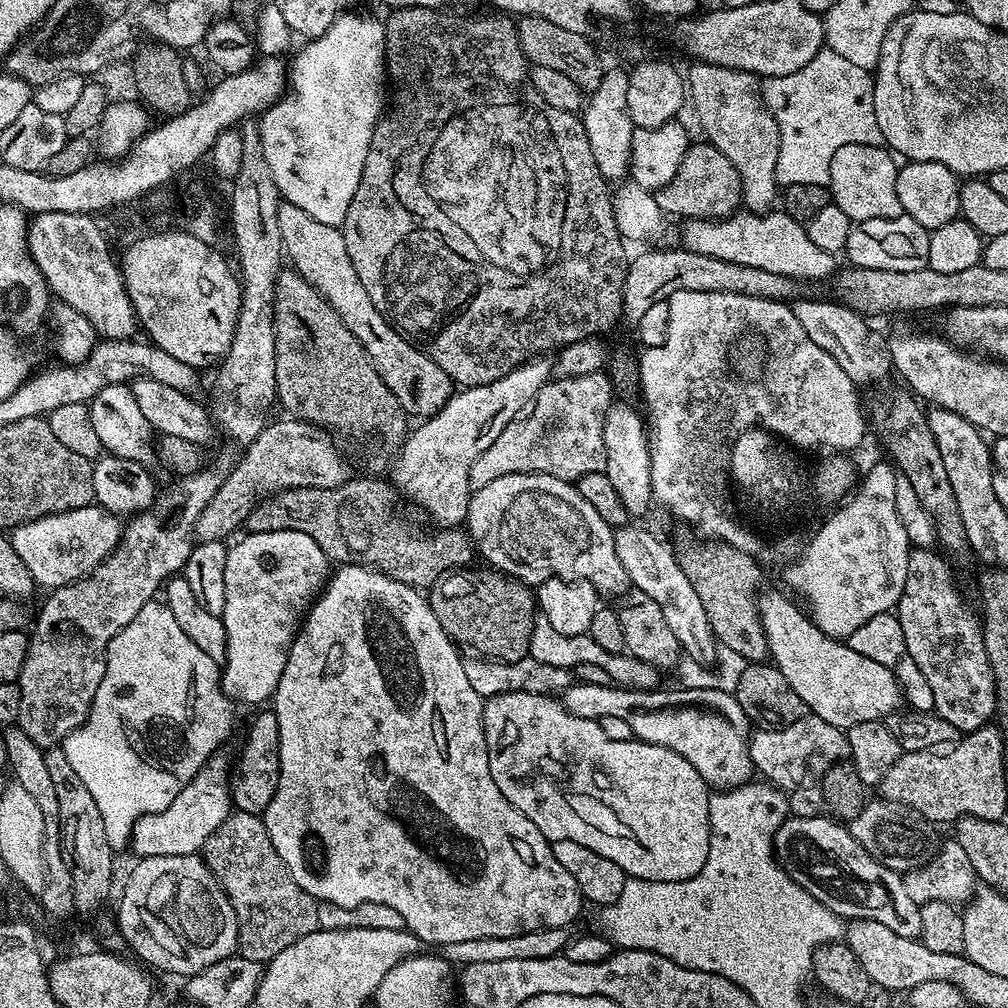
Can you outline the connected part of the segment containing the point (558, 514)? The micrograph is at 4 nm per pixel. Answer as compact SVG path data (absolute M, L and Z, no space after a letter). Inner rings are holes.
M523 472L522 474L506 474L502 478L494 478L494 482L486 482L486 486L475 489L468 498L468 519L466 521L466 531L474 545L475 551L480 552L489 560L491 567L495 571L504 573L505 576L511 576L513 580L521 580L529 586L539 586L555 576L559 580L586 580L593 584L597 593L612 596L615 592L623 593L626 587L626 577L623 566L618 560L618 555L614 548L614 528L603 520L602 516L594 510L590 502L586 502L582 494L579 493L577 485L567 480L559 480L553 476L543 476L533 472Z

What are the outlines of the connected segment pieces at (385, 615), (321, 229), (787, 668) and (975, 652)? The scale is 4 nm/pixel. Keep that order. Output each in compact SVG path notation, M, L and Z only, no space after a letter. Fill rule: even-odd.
M346 564L335 569L334 575L327 581L326 587L321 591L316 603L311 605L302 627L297 631L296 638L293 640L291 648L288 649L286 670L282 670L282 678L276 687L274 711L278 718L278 734L280 735L280 777L274 798L268 809L262 814L272 848L289 868L289 874L293 876L294 882L303 890L308 891L316 901L334 906L346 906L347 908L362 906L366 902L382 902L386 906L394 906L394 910L398 910L398 914L402 914L404 927L427 945L430 943L443 946L450 942L470 942L474 938L510 938L514 934L538 930L541 926L568 928L572 926L576 915L580 912L580 904L582 905L580 887L578 882L574 882L574 874L570 874L570 870L566 870L566 866L562 866L562 862L558 862L558 858L554 858L552 844L538 830L538 826L534 826L534 822L530 822L530 818L526 818L526 814L519 812L502 794L502 790L498 790L498 786L490 774L488 747L484 737L484 700L478 694L478 690L474 690L474 686L470 686L468 670L465 661L460 661L459 651L461 652L461 649L446 634L446 630L442 630L442 622L438 622L438 618L423 591L411 588L409 584L398 582L381 572L375 572L373 568L363 564Z
M285 200L280 202L277 212L278 232L282 235L283 251L291 260L291 267L330 302L346 328L361 342L382 382L398 398L405 412L414 418L427 418L440 412L454 395L456 386L433 359L396 331L374 306L362 280L355 273L343 231L315 221L310 214Z
M764 590L759 593L756 605L766 634L771 663L775 664L782 678L790 682L790 687L797 692L798 698L802 698L809 713L822 718L822 722L830 722L830 726L845 730L858 726L858 722L874 722L888 718L896 708L896 699L899 701L902 696L902 689L896 683L895 674L886 670L886 666L881 666L879 662L873 662L871 658L858 654L858 650L851 648L843 639L827 636L812 621L811 616L806 614L805 609L796 608L797 601L792 600L787 600L780 592Z
M918 547L909 551L906 586L900 595L898 615L902 634L906 634L906 650L918 662L918 670L922 670L926 682L930 682L931 707L950 726L958 726L960 733L967 734L985 727L995 717L994 674L986 654L981 617L964 605L949 561L934 553Z

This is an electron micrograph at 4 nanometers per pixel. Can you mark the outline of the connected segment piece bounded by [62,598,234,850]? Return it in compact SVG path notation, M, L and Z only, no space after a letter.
M156 598L146 606L142 606L142 610L138 610L138 614L109 642L106 674L98 686L98 694L94 694L94 702L91 710L88 711L88 718L73 735L65 738L62 754L70 761L70 766L74 766L74 774L78 774L82 782L86 782L86 790L90 790L94 802L98 802L98 814L102 814L102 826L106 826L106 838L113 850L127 849L134 825L146 814L166 810L166 806L170 806L170 802L174 802L174 798L178 798L180 791L195 778L200 767L207 760L213 759L215 752L212 751L231 734L234 704L220 686L221 675L217 661L212 660L210 654L206 654L206 650L198 650L198 646L188 637L186 630L178 626L178 621L174 619L174 614L170 614L167 604Z

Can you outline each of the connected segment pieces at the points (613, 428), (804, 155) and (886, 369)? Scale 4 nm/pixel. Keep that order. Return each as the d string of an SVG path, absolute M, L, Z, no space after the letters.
M613 401L604 415L604 445L606 446L606 466L604 473L609 476L620 497L622 506L629 517L644 516L648 507L653 507L652 487L650 486L650 450L648 433L643 415L628 404Z
M827 46L802 70L785 76L766 76L762 80L764 104L778 122L780 149L776 183L827 186L830 182L830 158L842 146L851 144L883 145L878 118L874 118L874 76L854 66Z
M798 298L793 301L791 305L792 313L798 322L802 323L802 328L805 330L807 337L812 342L817 343L826 354L830 354L834 358L834 362L845 371L846 376L852 380L852 383L857 386L863 384L872 384L874 382L882 381L888 374L891 375L893 371L892 356L889 354L888 340L883 337L878 331L874 330L871 324L859 312L854 311L850 307L846 307L838 300L830 302L828 300L803 300Z

